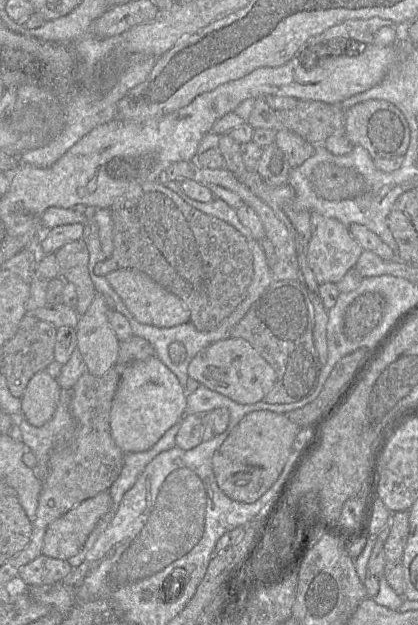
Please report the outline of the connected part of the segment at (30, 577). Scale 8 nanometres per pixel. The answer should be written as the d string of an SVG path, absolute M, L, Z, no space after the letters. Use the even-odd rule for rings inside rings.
M40 555L22 566L18 576L27 586L40 586L61 582L73 570L68 560Z

